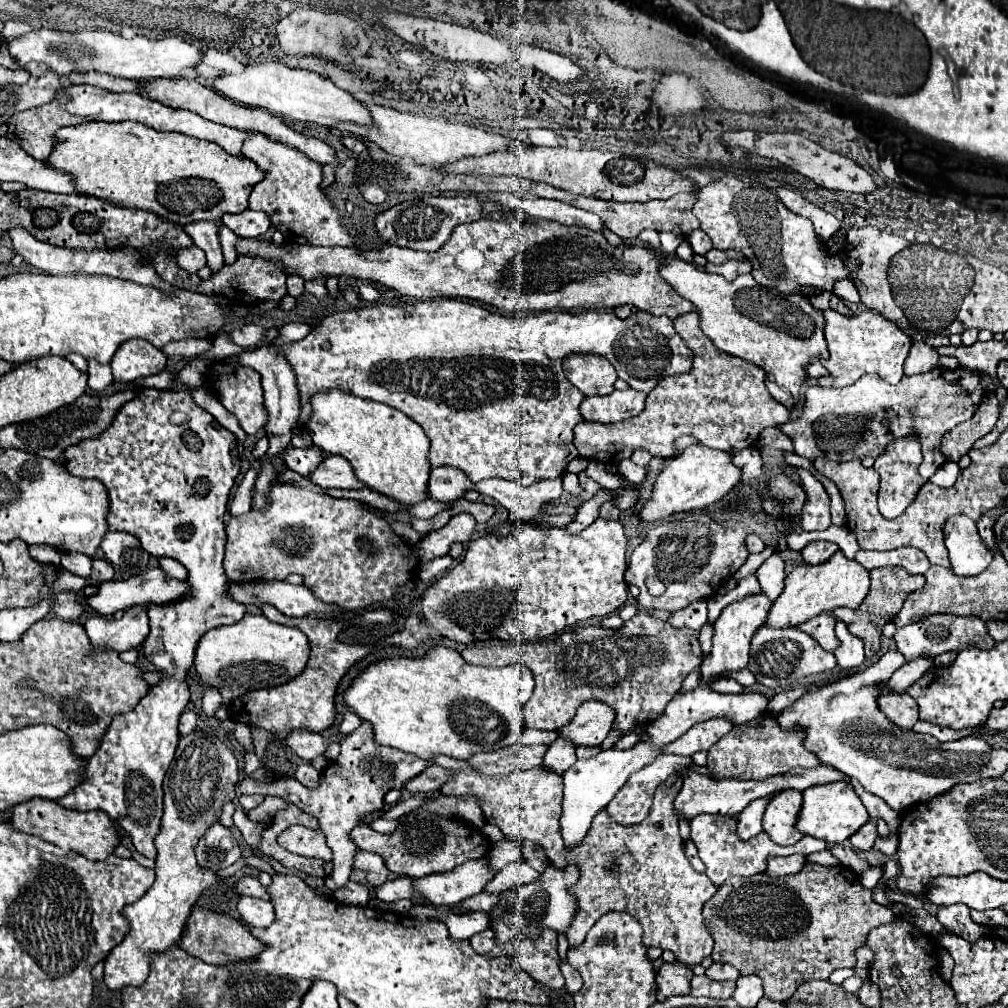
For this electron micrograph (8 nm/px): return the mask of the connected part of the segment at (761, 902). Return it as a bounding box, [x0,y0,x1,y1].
[704,862,894,1002]

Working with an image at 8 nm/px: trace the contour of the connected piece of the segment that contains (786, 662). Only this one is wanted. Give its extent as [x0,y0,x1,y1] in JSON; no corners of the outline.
[748,626,836,688]

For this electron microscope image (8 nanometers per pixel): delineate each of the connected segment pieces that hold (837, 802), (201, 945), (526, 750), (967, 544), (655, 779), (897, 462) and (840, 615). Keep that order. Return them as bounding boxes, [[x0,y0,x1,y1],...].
[[796,782,868,844],[180,908,266,966],[470,744,548,774],[944,516,992,576],[606,754,692,824],[874,436,926,520],[832,568,924,656]]

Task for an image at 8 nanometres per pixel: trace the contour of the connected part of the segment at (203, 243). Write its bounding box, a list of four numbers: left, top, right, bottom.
[184,222,224,272]

